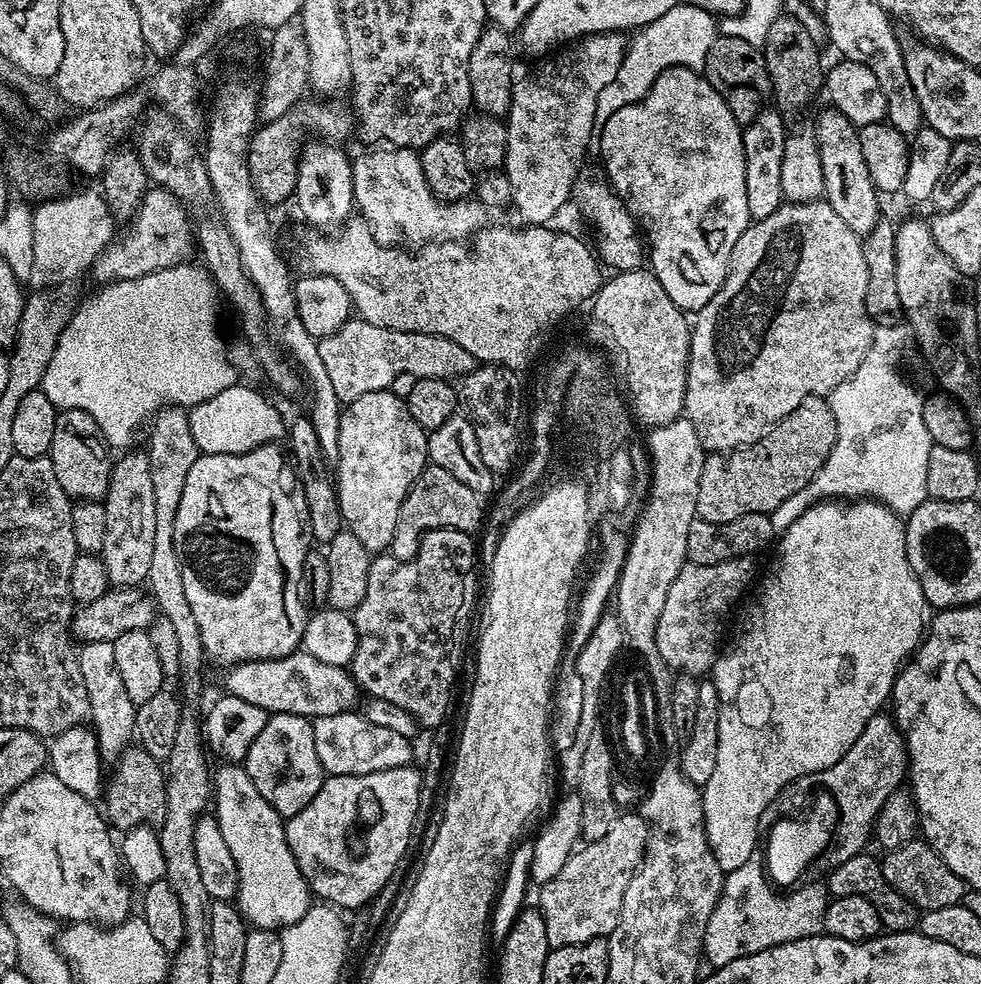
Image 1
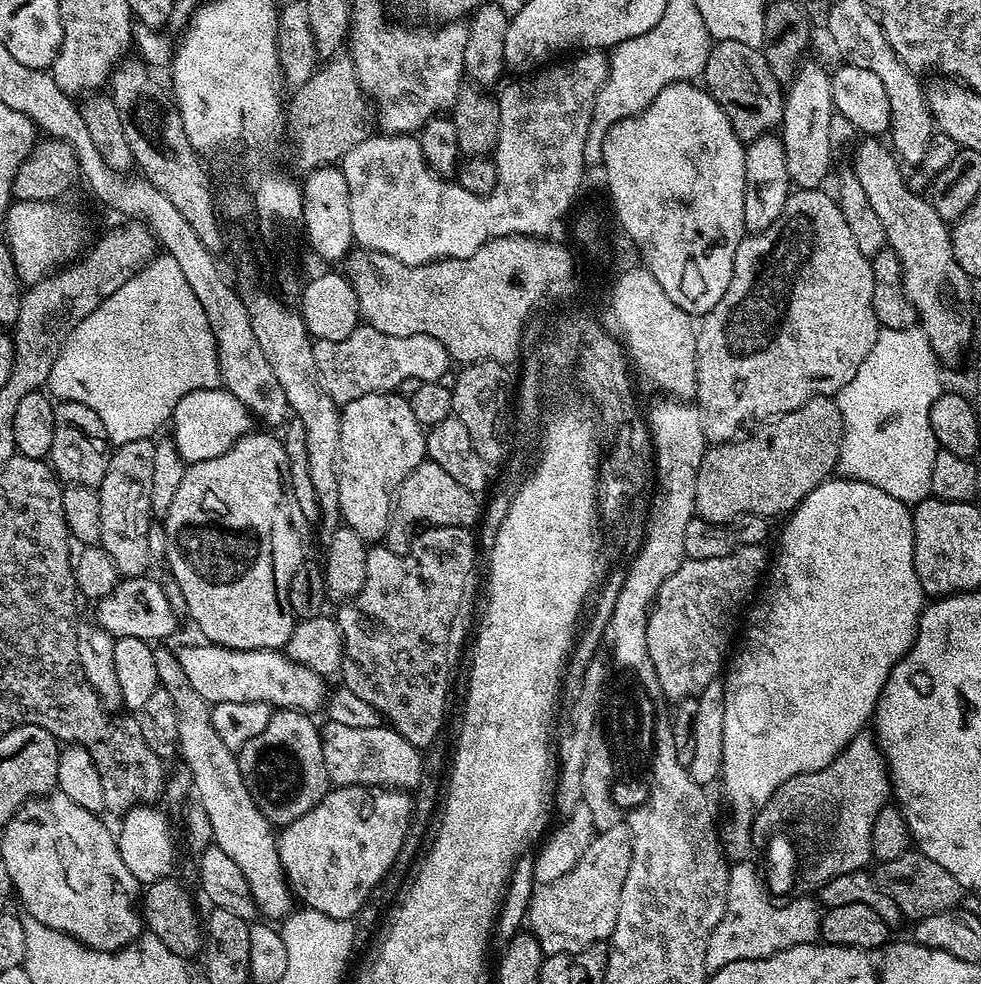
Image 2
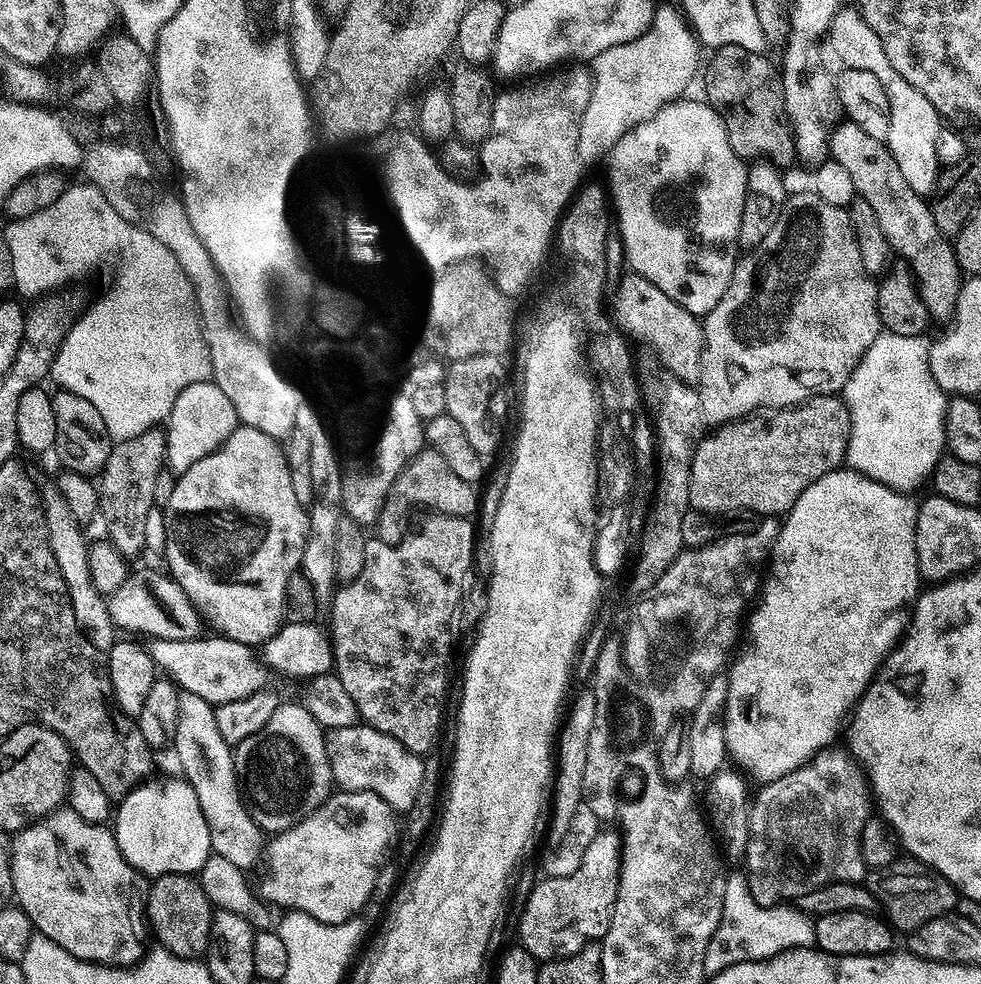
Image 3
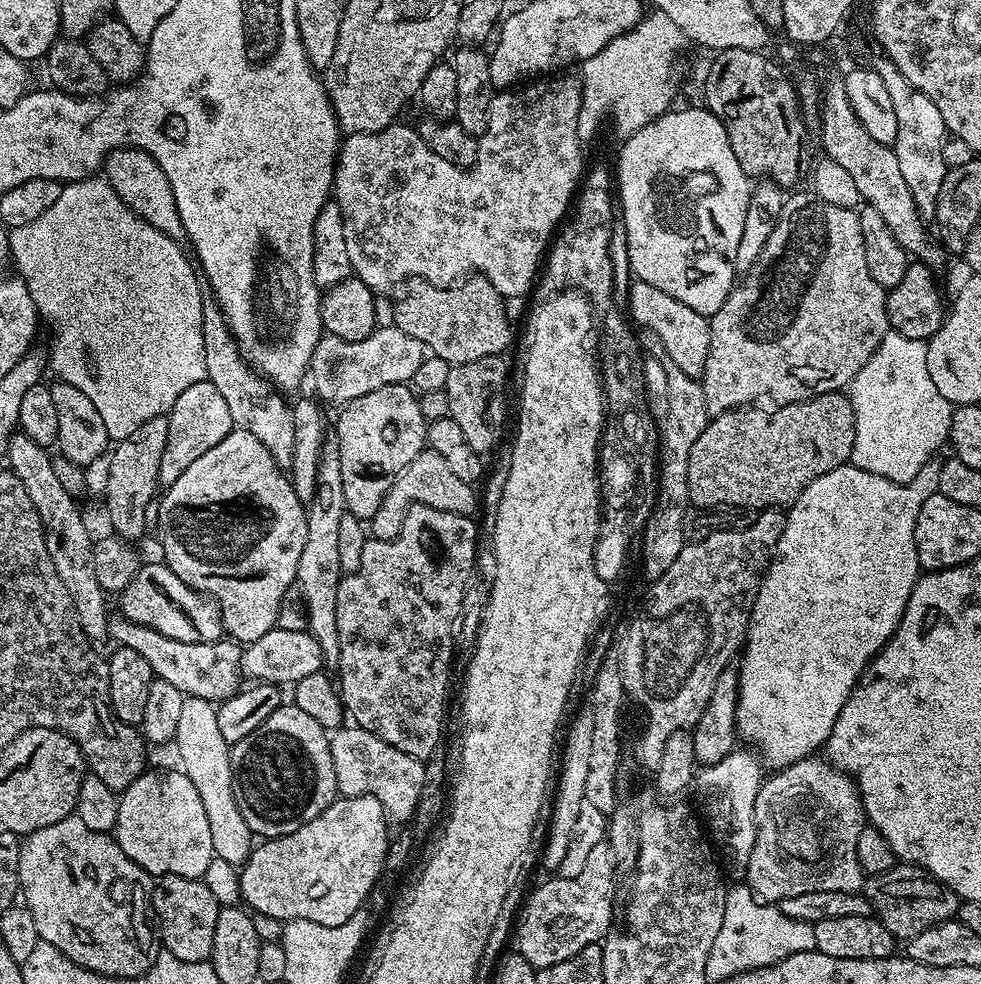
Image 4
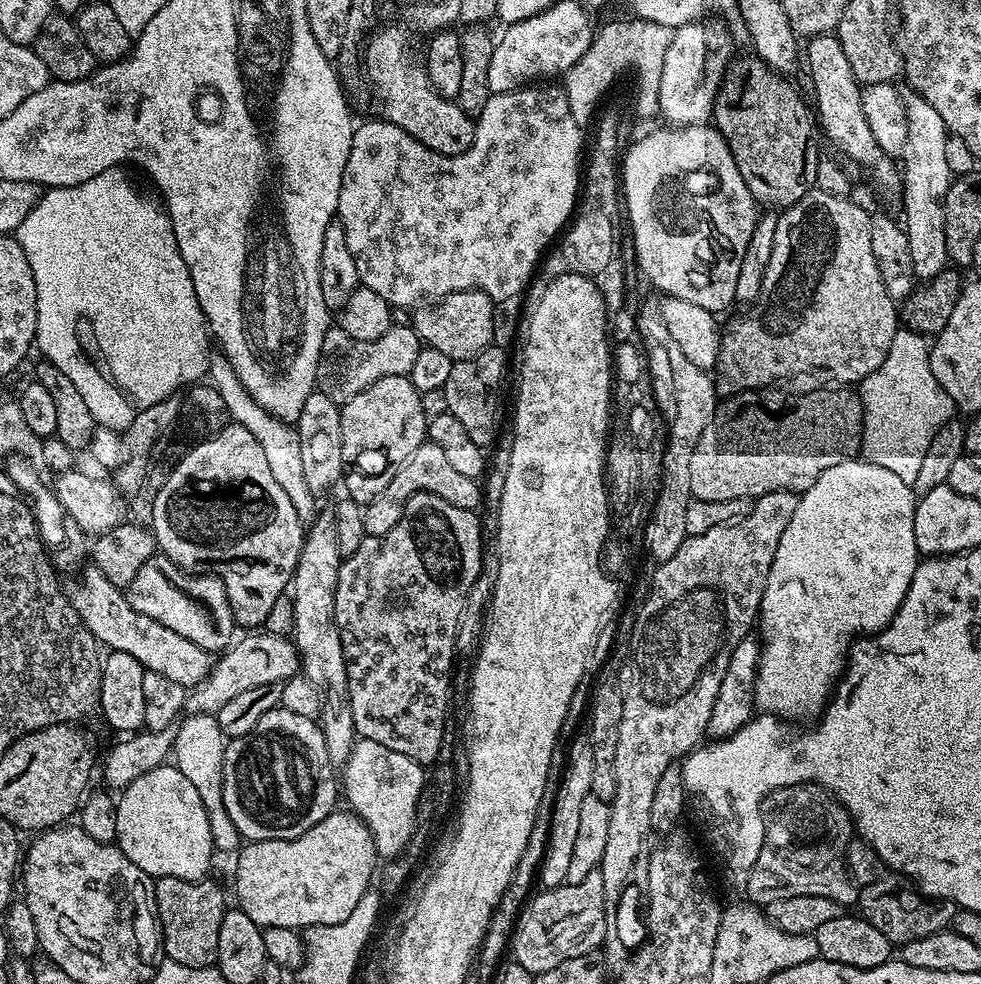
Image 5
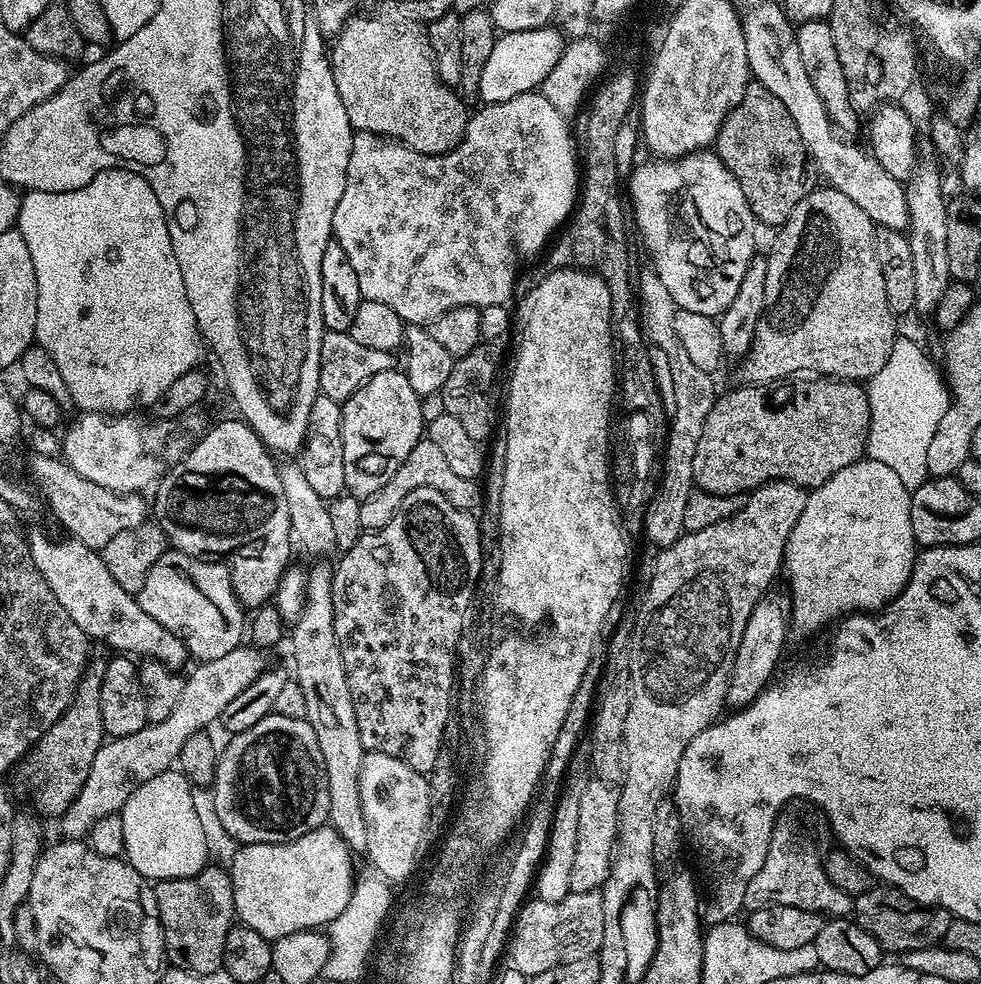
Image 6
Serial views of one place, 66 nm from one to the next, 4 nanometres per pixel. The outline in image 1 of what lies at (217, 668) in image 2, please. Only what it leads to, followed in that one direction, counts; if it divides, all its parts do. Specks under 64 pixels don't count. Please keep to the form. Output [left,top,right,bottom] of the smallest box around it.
[224,650,357,718]

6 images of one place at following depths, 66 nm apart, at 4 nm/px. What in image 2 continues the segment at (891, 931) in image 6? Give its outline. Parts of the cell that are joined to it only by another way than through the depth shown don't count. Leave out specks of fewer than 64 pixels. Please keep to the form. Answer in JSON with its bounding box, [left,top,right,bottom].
[875,850,962,922]

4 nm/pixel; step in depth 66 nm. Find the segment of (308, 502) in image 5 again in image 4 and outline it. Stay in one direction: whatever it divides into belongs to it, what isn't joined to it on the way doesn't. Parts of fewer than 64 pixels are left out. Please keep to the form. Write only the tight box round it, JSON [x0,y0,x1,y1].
[202,302,296,470]

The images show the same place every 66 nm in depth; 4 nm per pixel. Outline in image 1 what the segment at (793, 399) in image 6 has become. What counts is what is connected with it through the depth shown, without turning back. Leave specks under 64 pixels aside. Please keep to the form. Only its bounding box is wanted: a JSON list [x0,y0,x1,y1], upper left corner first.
[697,396,836,524]

